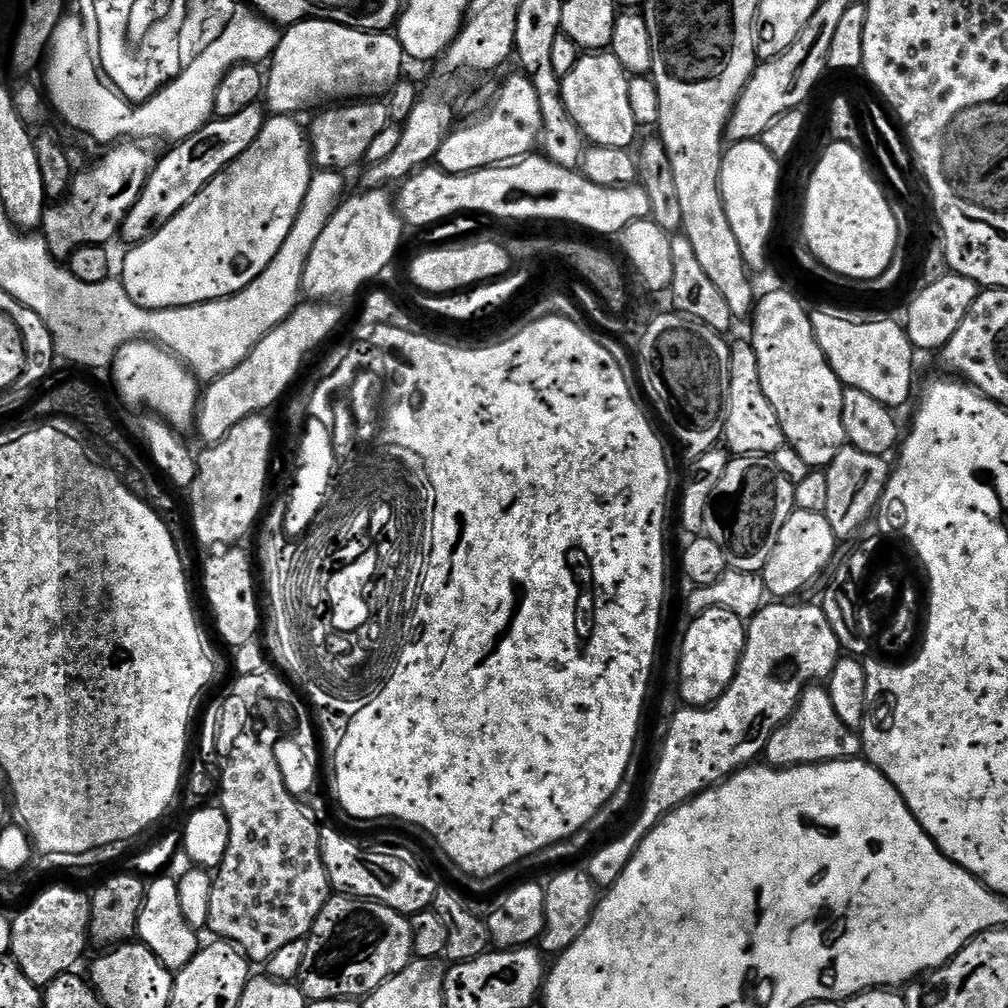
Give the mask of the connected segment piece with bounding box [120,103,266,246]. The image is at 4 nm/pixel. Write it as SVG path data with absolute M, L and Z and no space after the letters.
M263 103L246 106L246 110L234 114L234 118L209 120L202 126L202 130L169 147L172 149L161 160L159 157L155 161L138 202L134 202L130 214L126 214L124 225L120 228L120 236L125 240L125 245L141 244L143 240L162 230L162 226L166 226L166 222L170 222L170 218L174 218L174 214L178 214L178 210L182 210L186 202L193 200L219 172L226 170L226 166L234 162L234 158L250 150L254 138L262 134L265 119L266 108Z

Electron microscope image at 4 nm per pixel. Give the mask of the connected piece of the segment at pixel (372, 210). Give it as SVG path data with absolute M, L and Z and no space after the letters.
M387 187L360 190L357 196L349 195L340 208L326 222L326 230L314 245L310 254L310 262L306 262L303 295L312 302L340 302L343 296L352 296L363 284L371 282L375 276L380 276L392 264L392 259L400 252L400 243L404 240L406 225L400 216L393 193Z

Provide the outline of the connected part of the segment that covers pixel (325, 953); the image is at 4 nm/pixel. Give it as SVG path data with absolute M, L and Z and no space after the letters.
M332 894L306 937L306 958L302 958L298 987L309 1001L363 998L394 978L413 959L409 917L376 900Z

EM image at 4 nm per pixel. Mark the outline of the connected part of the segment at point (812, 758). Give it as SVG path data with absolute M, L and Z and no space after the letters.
M810 686L800 696L794 714L774 734L764 748L763 759L774 768L797 768L803 764L825 764L831 760L850 760L859 757L862 740L853 729L838 718L834 702L830 702L827 687Z

